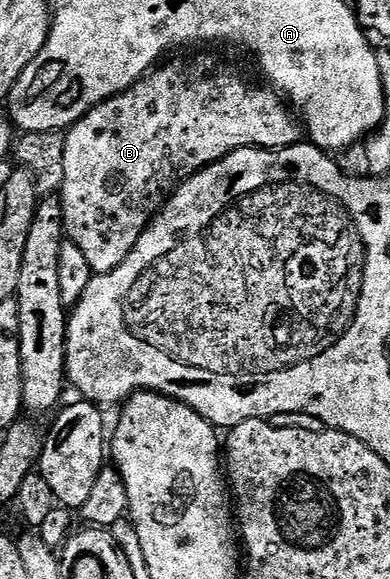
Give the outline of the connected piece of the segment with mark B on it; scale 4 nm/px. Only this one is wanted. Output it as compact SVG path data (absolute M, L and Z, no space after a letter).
M188 56L185 60L171 60L153 68L147 76L143 76L137 84L130 86L125 92L119 92L117 96L112 96L98 106L94 106L77 124L67 129L65 180L58 191L60 205L64 211L64 234L71 244L78 246L78 250L82 250L82 254L86 254L86 262L90 262L93 273L112 272L118 266L122 266L122 262L126 262L130 250L134 250L138 238L142 238L142 234L148 229L152 217L163 208L166 197L175 192L195 172L201 172L203 168L208 168L214 162L227 156L229 152L239 148L289 148L291 144L301 143L302 128L297 117L290 111L289 105L271 87L251 88L238 73L216 64L216 60L212 56Z

